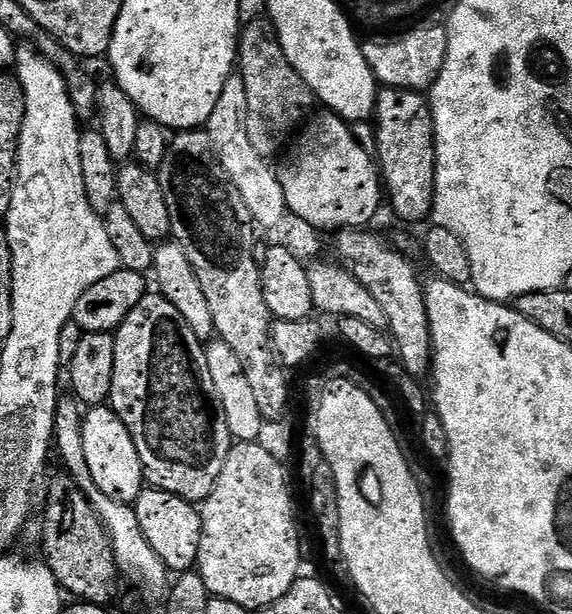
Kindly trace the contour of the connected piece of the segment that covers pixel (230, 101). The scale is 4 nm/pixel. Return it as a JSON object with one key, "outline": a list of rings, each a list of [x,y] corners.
{"outline":[[[238,73],[226,81],[226,86],[219,95],[218,104],[209,119],[206,131],[211,136],[212,148],[216,157],[222,163],[226,175],[238,187],[238,195],[246,199],[246,207],[250,207],[250,215],[253,222],[261,230],[269,231],[283,223],[285,216],[289,214],[286,195],[282,191],[282,183],[277,170],[273,170],[267,158],[262,157],[250,143],[250,135],[247,134],[247,92],[243,77]]]}

